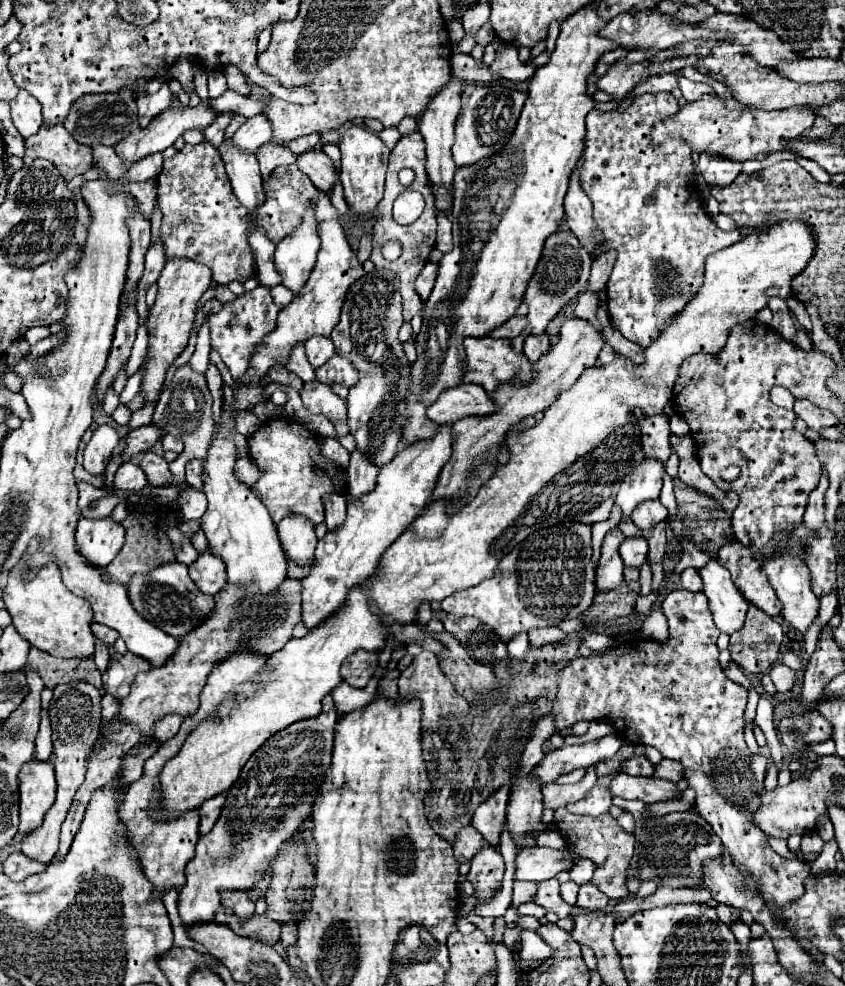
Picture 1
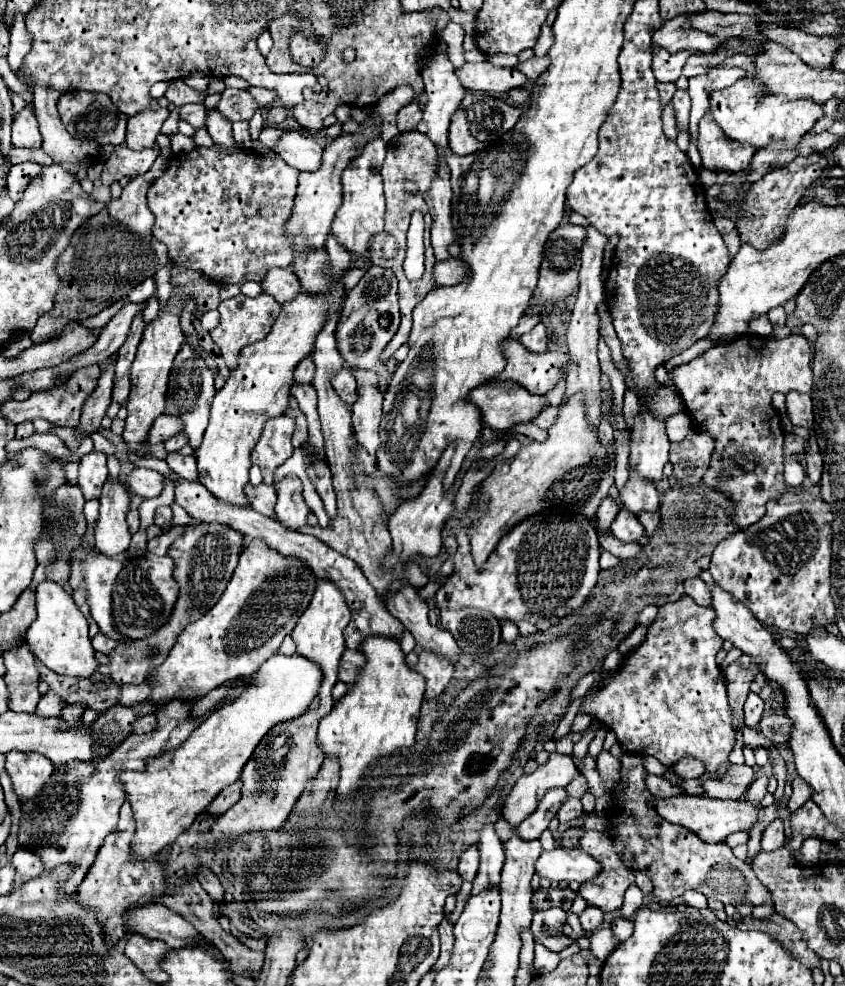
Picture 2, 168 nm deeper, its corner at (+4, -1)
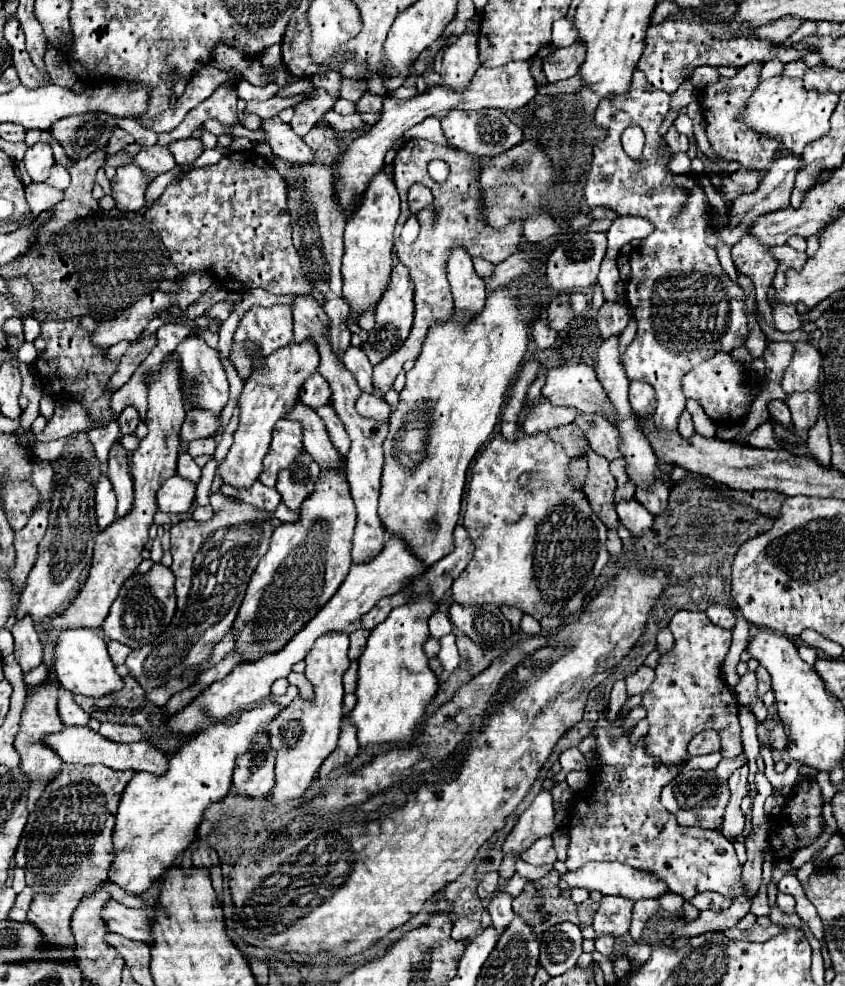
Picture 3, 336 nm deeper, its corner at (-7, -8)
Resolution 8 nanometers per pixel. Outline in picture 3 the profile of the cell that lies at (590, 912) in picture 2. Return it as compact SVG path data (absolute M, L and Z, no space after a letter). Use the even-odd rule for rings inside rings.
M610 934L598 936L598 938L594 938L594 942L596 942L596 950L598 950L600 954L610 956L610 954L614 952L614 936L610 936Z

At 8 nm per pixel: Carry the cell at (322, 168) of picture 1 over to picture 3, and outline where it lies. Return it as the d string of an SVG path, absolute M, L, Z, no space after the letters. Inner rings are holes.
M270 118L262 122L262 128L266 132L266 142L272 146L276 156L294 164L314 162L316 156L312 154L312 148L298 134L294 134L290 124L284 124L280 118Z

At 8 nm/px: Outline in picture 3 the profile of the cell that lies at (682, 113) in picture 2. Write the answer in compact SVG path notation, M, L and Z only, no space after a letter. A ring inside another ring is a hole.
M680 114L680 116L674 120L674 124L676 124L676 130L678 130L680 134L686 134L688 138L694 136L694 124L692 124L692 118L690 118L688 114Z

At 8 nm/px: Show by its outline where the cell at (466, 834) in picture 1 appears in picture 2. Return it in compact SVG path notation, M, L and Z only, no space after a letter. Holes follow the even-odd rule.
M469 847L459 859L457 873L461 875L463 881L473 881L477 875L477 869L479 869L479 851L477 847Z

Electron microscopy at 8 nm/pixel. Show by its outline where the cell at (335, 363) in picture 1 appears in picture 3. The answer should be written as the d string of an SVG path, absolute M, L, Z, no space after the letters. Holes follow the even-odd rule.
M360 394L356 400L356 410L360 416L366 418L374 418L374 420L388 420L390 416L390 406L386 404L384 398L376 398L372 394Z

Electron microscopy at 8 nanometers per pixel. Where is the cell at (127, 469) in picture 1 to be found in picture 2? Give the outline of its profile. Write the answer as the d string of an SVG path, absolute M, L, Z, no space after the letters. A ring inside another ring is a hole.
M135 467L125 483L131 493L141 495L143 499L153 499L153 497L161 495L161 491L165 487L165 477L157 471Z

